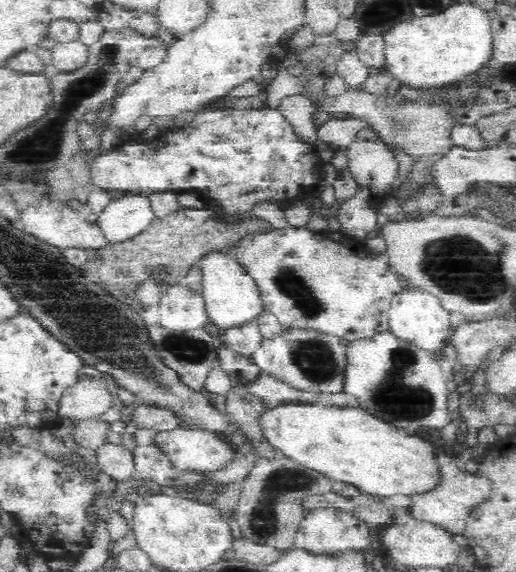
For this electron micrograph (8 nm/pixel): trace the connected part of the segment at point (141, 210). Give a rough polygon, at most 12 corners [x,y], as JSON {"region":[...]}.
{"region":[[147,195],[112,197],[97,223],[108,242],[157,218]]}

